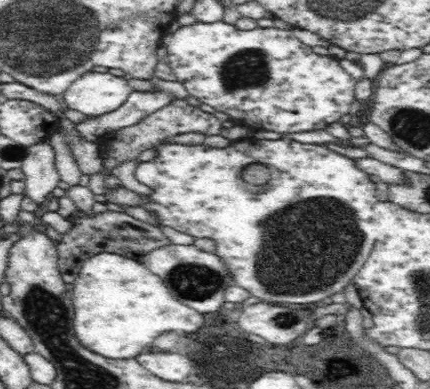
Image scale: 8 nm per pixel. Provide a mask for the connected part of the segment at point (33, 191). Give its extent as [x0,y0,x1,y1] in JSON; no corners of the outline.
[20,140,61,204]

